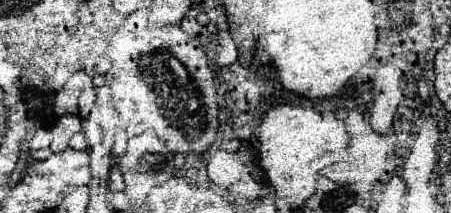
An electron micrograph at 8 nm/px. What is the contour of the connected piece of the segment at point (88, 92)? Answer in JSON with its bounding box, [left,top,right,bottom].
[79,87,97,115]

